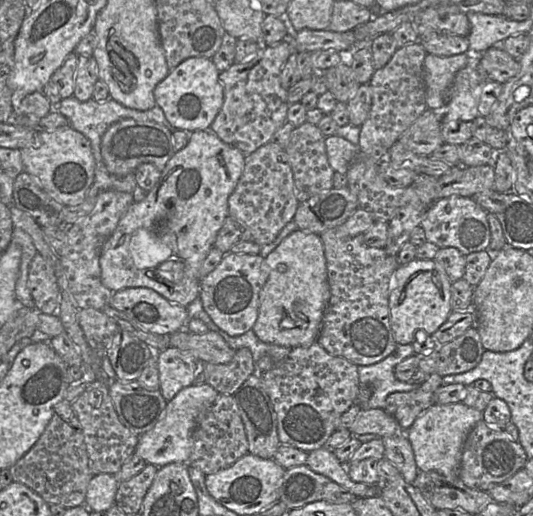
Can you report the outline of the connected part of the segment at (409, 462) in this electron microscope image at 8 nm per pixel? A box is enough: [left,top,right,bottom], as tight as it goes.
[381,432,419,483]

